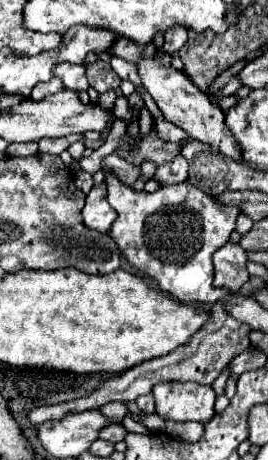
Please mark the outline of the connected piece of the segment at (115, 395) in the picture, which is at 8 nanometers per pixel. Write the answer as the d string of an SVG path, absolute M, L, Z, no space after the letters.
M214 304L212 306L212 314L214 316L196 332L196 336L192 336L192 340L186 346L182 346L182 348L178 348L178 350L174 350L174 352L170 352L170 354L166 354L162 358L154 358L154 360L142 362L142 364L122 372L120 376L108 378L96 390L92 390L90 396L84 396L84 398L78 398L78 400L70 400L66 404L34 408L28 414L32 426L38 426L38 424L42 424L46 420L60 420L66 414L94 410L94 408L100 408L102 404L112 402L112 400L120 400L120 402L136 400L138 396L148 394L154 384L164 382L164 380L180 380L180 382L192 380L192 382L198 382L198 384L212 384L220 376L220 372L232 362L232 358L238 356L240 352L244 352L250 346L250 340L248 340L250 328L246 328L244 324L238 324L230 316L230 312L226 312L224 304Z

